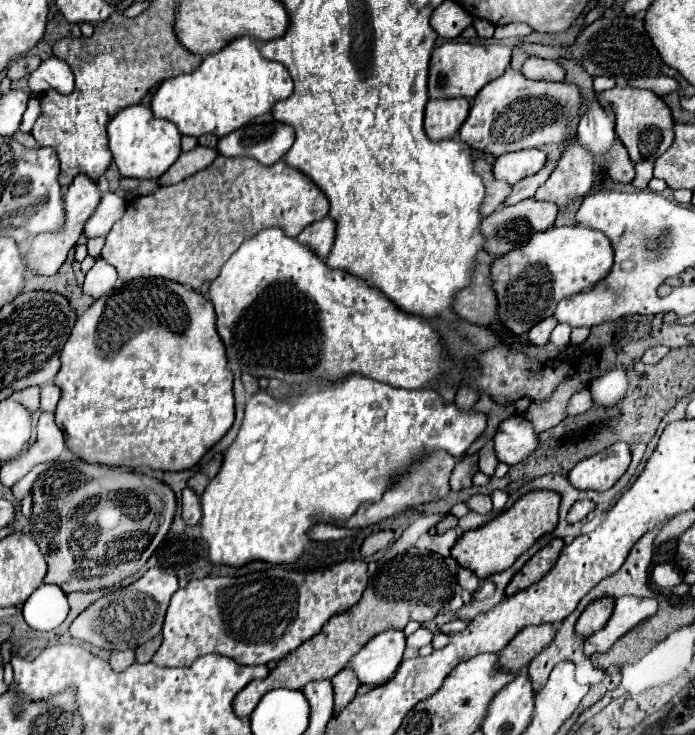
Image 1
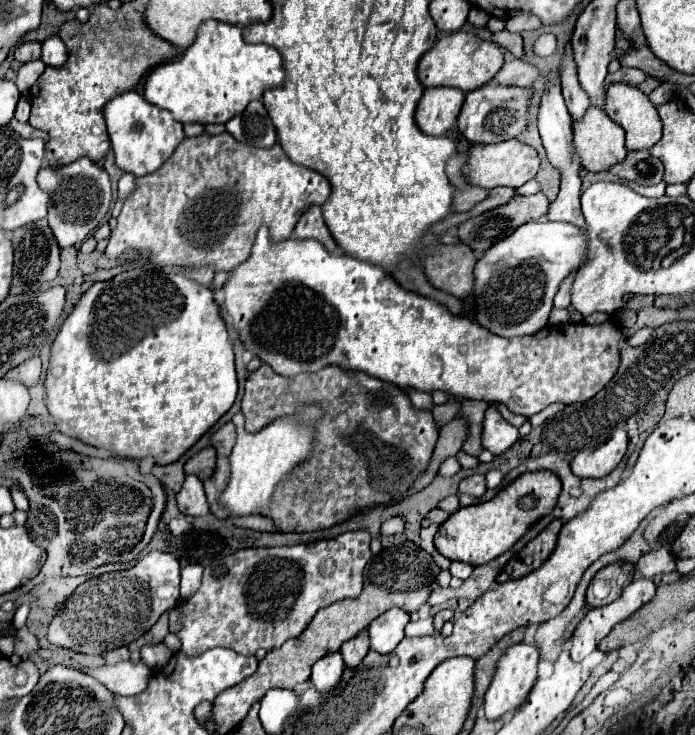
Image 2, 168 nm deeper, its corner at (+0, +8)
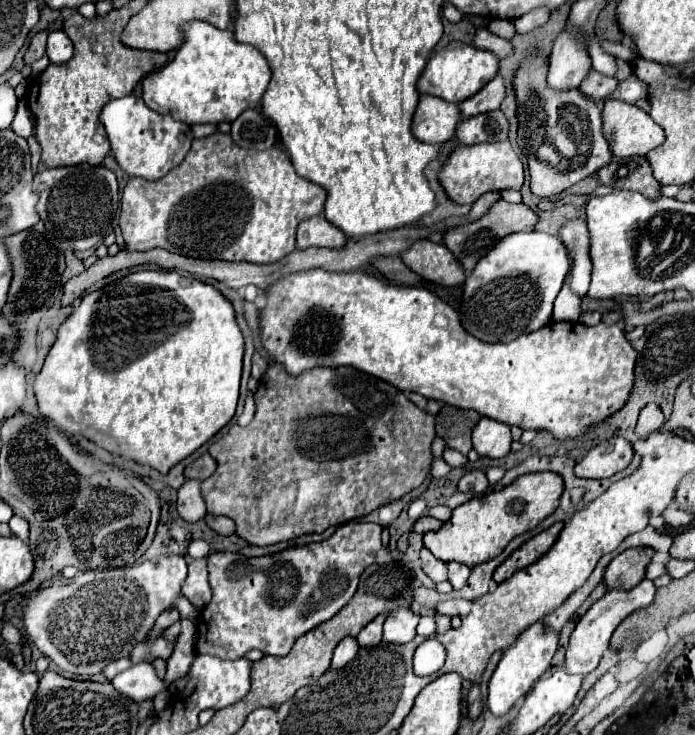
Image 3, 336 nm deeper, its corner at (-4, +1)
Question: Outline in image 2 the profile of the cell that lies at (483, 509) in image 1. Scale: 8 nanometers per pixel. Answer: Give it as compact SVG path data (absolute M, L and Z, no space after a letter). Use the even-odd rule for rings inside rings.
M471 474L465 480L461 480L461 484L459 484L459 492L471 494L475 498L483 496L485 490L487 490L487 486L485 486L485 476L483 474Z

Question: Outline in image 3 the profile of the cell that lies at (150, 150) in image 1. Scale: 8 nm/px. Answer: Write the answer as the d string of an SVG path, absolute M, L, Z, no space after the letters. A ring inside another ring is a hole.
M135 95L111 99L101 111L101 123L107 131L111 151L119 167L131 177L143 177L151 181L161 179L167 175L167 171L177 167L187 155L193 141L189 125L175 121L171 115L161 115L149 109L143 99Z

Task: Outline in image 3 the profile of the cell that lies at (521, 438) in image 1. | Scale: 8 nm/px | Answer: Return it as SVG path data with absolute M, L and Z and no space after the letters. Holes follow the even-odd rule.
M481 417L481 421L473 431L473 449L481 457L489 457L489 459L505 457L511 451L511 443L513 439L509 425L489 417Z

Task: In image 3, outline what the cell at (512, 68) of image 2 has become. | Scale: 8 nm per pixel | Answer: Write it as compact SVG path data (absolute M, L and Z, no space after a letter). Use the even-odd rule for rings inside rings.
M495 77L491 83L487 83L477 95L465 99L459 103L461 109L461 119L467 119L471 115L479 115L485 111L493 111L499 109L499 105L505 99L505 79L503 77Z

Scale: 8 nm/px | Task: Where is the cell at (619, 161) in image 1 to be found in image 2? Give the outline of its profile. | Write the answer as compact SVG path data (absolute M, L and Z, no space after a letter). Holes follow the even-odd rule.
M589 108L583 120L573 120L573 144L583 168L591 172L607 170L627 156L623 128L599 108Z

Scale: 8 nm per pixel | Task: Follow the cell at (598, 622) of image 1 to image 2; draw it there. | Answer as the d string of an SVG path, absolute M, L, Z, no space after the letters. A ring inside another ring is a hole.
M613 562L611 566L605 566L595 574L595 578L591 580L591 584L587 588L587 604L591 608L605 606L621 596L621 592L623 592L621 574L625 572L625 566L631 566L631 564L629 562Z

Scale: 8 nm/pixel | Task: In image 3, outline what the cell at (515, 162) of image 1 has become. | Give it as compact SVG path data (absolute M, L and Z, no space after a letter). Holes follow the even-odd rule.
M499 141L499 143L479 143L479 145L457 145L453 149L449 161L443 167L443 187L447 187L447 195L455 199L455 203L475 203L481 195L487 191L505 191L505 189L515 189L519 191L523 181L525 181L525 171L523 163L513 151L509 141Z

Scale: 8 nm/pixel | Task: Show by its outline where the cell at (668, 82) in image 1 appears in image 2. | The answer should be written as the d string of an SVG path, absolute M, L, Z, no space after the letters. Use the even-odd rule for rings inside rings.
M621 66L621 70L617 70L615 74L607 74L607 86L609 84L615 84L615 82L627 82L631 86L637 86L639 82L645 80L645 72L639 70L639 68L625 68Z

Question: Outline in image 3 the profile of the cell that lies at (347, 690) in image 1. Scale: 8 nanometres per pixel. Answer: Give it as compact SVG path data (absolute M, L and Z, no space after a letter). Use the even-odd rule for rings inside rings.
M379 615L379 619L373 619L367 627L363 627L363 631L357 635L359 647L375 647L375 645L379 645L383 619L385 619L385 615Z

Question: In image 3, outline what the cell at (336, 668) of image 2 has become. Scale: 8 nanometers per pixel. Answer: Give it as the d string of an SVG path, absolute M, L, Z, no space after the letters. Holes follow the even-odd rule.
M345 637L333 651L333 659L331 659L331 671L339 671L343 669L359 651L359 645L355 643L353 637Z

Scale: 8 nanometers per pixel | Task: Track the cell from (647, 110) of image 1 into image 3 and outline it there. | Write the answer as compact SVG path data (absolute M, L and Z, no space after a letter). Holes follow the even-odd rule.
M609 99L603 107L603 129L615 157L647 155L665 141L663 129L637 105Z

